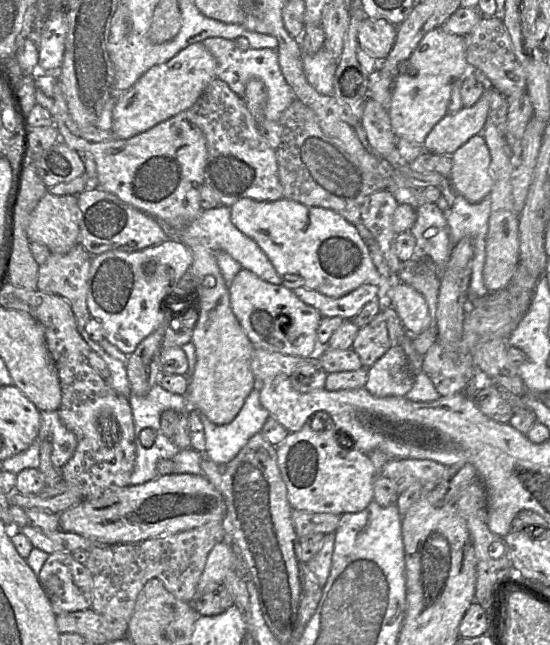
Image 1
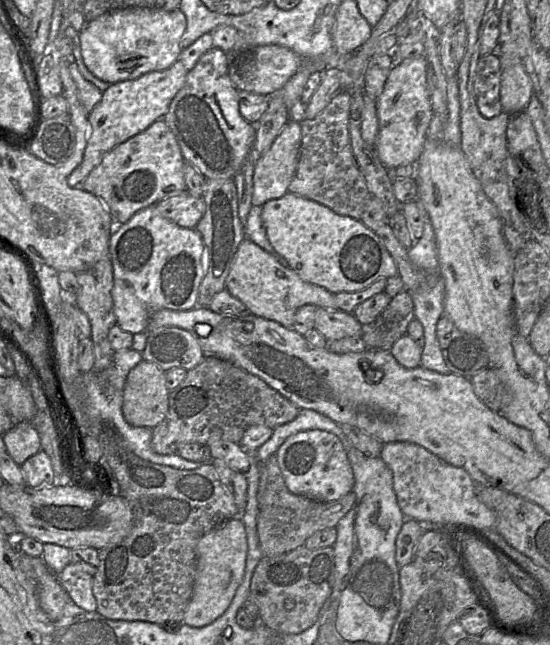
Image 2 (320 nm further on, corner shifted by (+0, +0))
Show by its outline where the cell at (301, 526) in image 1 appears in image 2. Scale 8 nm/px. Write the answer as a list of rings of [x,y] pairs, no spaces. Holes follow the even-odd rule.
[[[274,456],[265,462],[267,483],[264,490],[258,489],[259,514],[257,533],[263,557],[275,557],[290,552],[305,544],[314,533],[336,527],[350,511],[356,501],[353,490],[334,502],[320,502],[305,496],[296,495],[287,488],[283,474]]]

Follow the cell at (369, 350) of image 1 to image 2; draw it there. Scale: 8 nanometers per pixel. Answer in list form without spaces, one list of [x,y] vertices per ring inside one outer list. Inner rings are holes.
[[[401,291],[392,297],[387,307],[374,321],[383,333],[380,349],[390,351],[394,342],[406,334],[407,327],[414,318],[413,301],[408,291]]]

